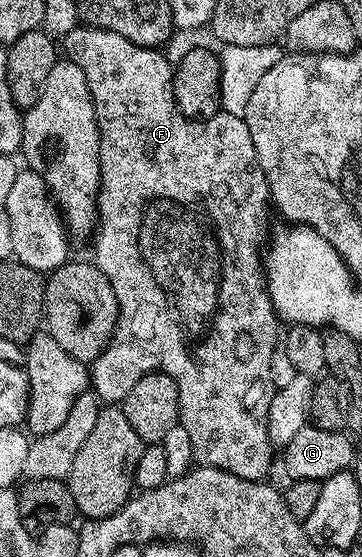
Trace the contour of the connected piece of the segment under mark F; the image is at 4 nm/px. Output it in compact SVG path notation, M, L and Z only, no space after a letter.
M80 23L75 26L73 31L69 31L61 38L61 53L64 58L73 63L77 63L77 67L81 67L81 71L85 74L85 83L89 83L89 95L93 99L93 107L95 108L95 118L97 119L97 127L99 128L99 195L97 198L97 228L94 230L93 238L95 237L95 257L93 263L105 275L105 279L109 279L109 283L113 287L113 295L117 299L117 307L119 308L119 317L115 321L115 333L111 337L110 343L104 348L96 361L90 362L89 365L89 385L93 392L99 396L100 402L103 403L121 403L127 397L129 391L133 391L133 383L137 383L137 379L141 379L147 373L167 373L177 383L177 391L179 392L179 424L183 426L186 433L186 439L191 446L191 456L196 466L208 465L214 469L221 471L229 471L233 475L237 475L241 479L249 479L250 481L263 481L266 478L266 473L271 469L271 452L273 446L270 441L270 432L267 429L267 416L269 415L270 401L273 394L273 382L271 379L271 368L273 367L273 355L275 350L281 345L281 329L279 333L279 325L281 326L280 318L275 311L275 304L271 302L271 290L269 288L268 278L265 276L265 245L263 249L263 236L267 233L267 205L272 204L271 192L267 186L265 179L265 171L261 171L259 160L257 159L257 151L253 147L253 135L249 135L249 127L247 122L242 117L237 115L229 115L225 112L217 112L209 119L204 121L192 121L190 117L182 117L179 109L175 106L173 99L173 83L171 82L171 74L173 65L166 60L164 54L155 47L144 47L133 43L129 39L125 39L125 35L117 35L113 31L105 31L104 29L96 29L93 25Z

